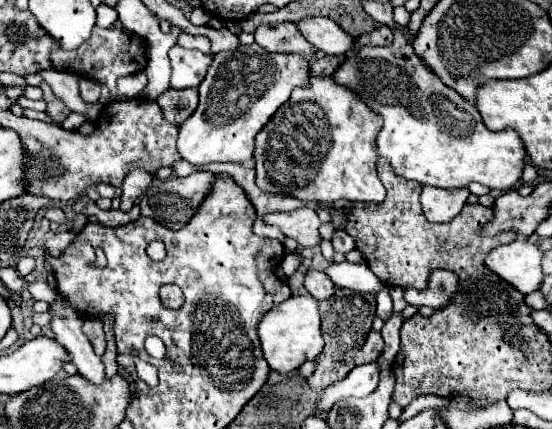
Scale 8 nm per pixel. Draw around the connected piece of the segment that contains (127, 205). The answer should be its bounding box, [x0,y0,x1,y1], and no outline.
[120,170,152,212]

